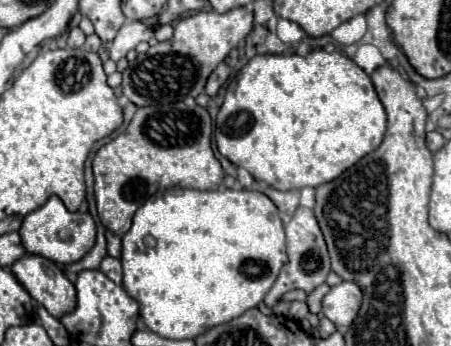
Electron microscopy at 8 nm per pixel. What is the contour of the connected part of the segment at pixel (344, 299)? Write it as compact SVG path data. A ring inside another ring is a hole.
M342 281L340 285L330 287L328 295L322 301L322 313L336 325L350 325L360 309L362 291L352 281Z

